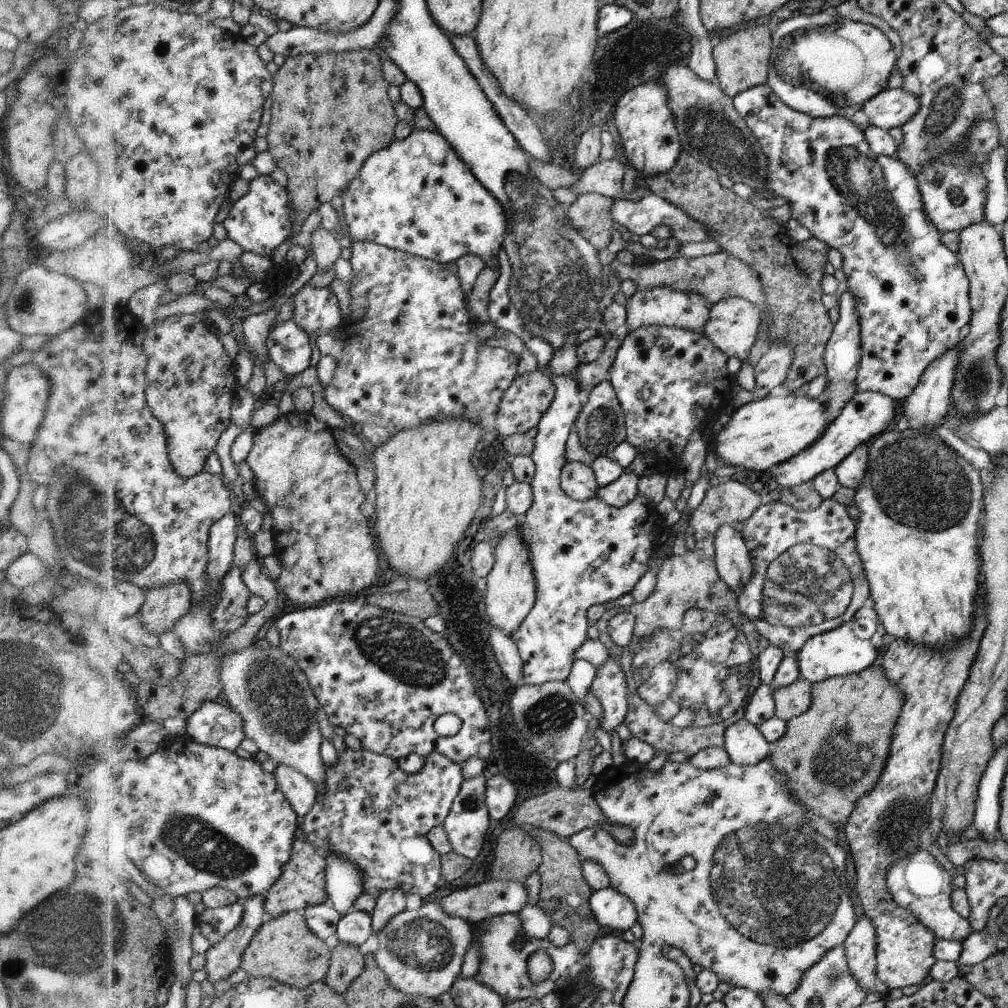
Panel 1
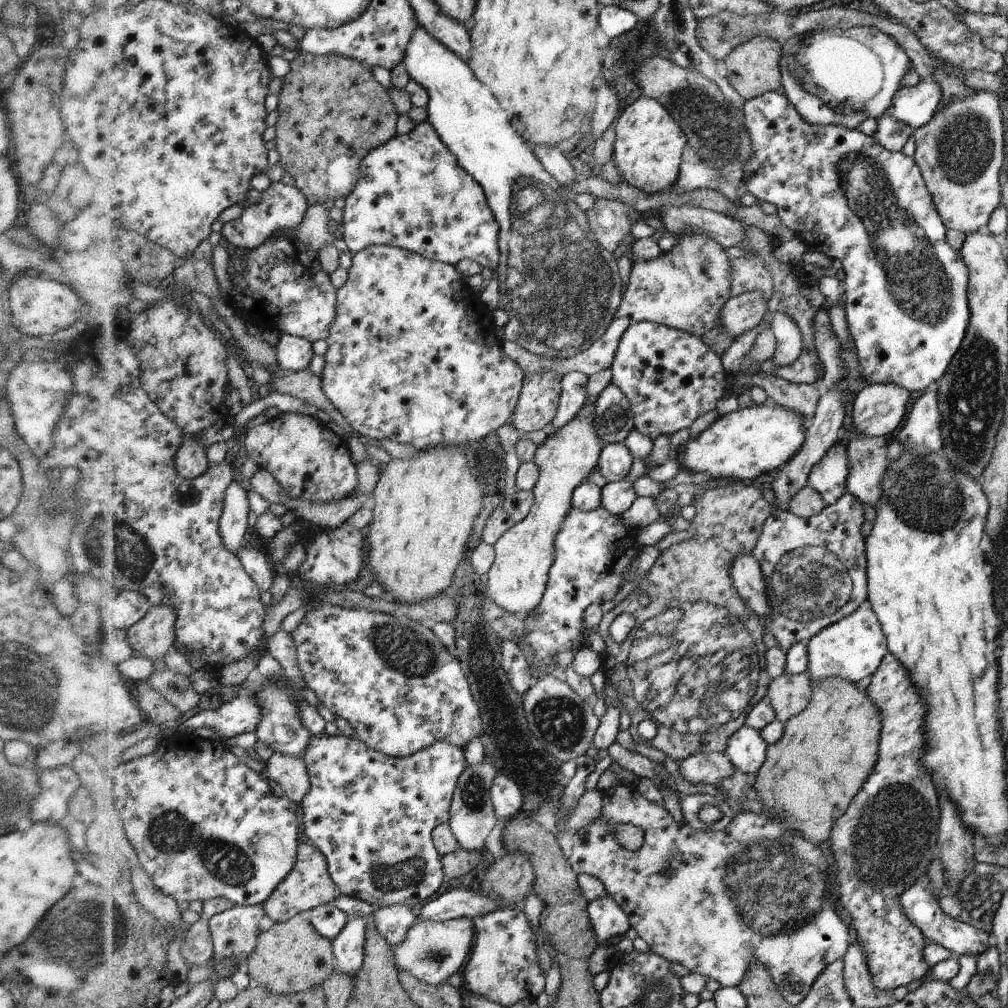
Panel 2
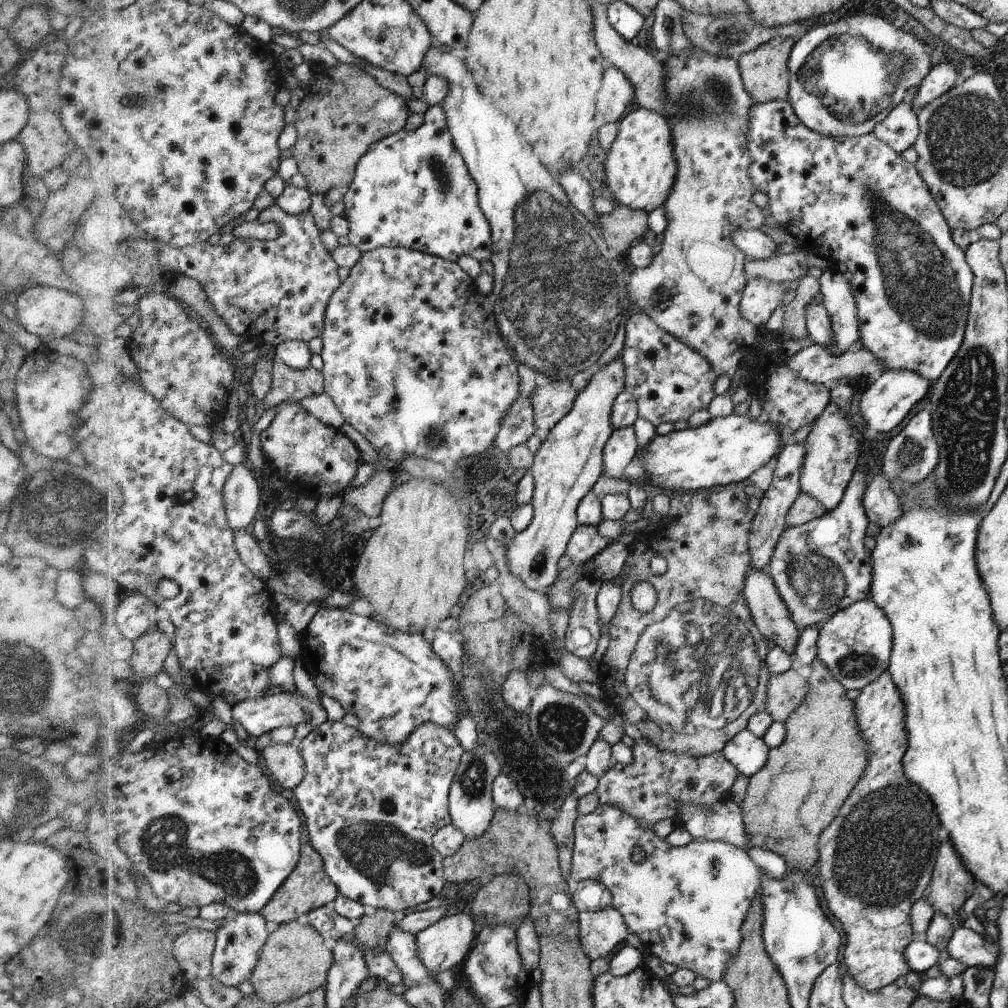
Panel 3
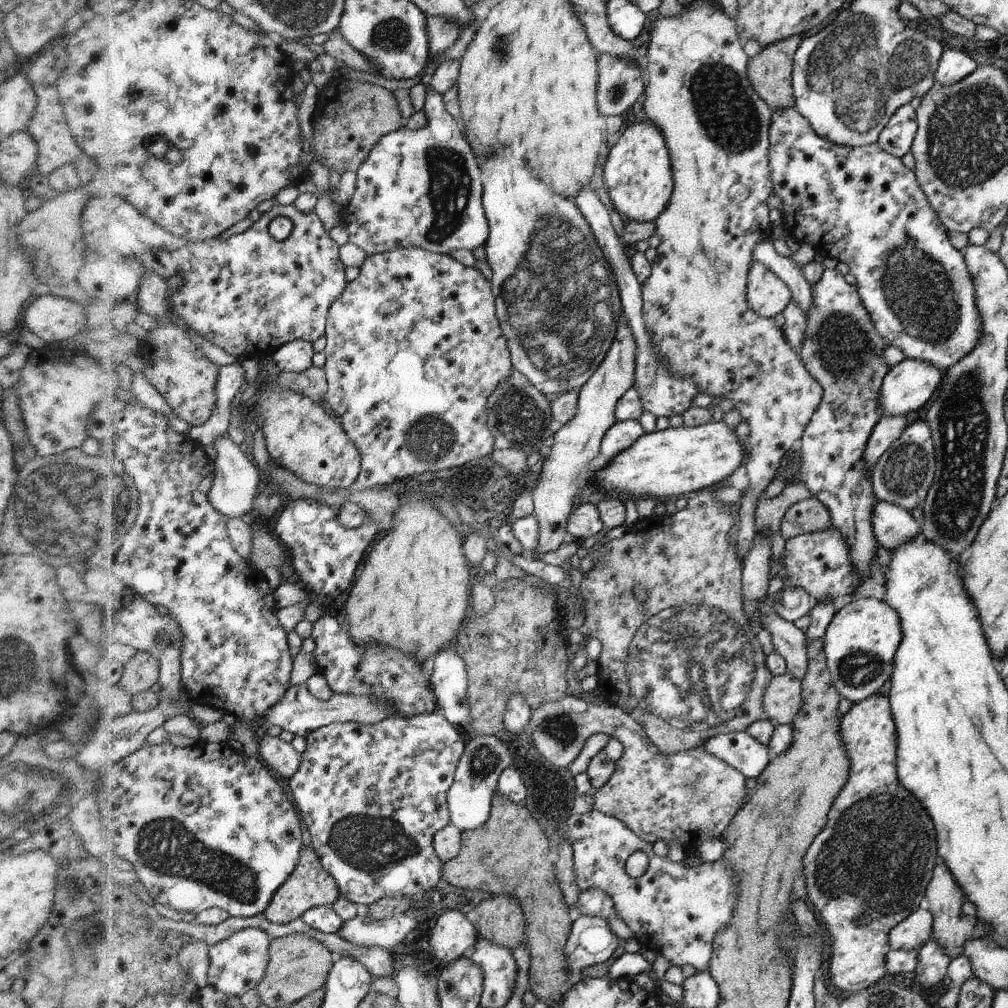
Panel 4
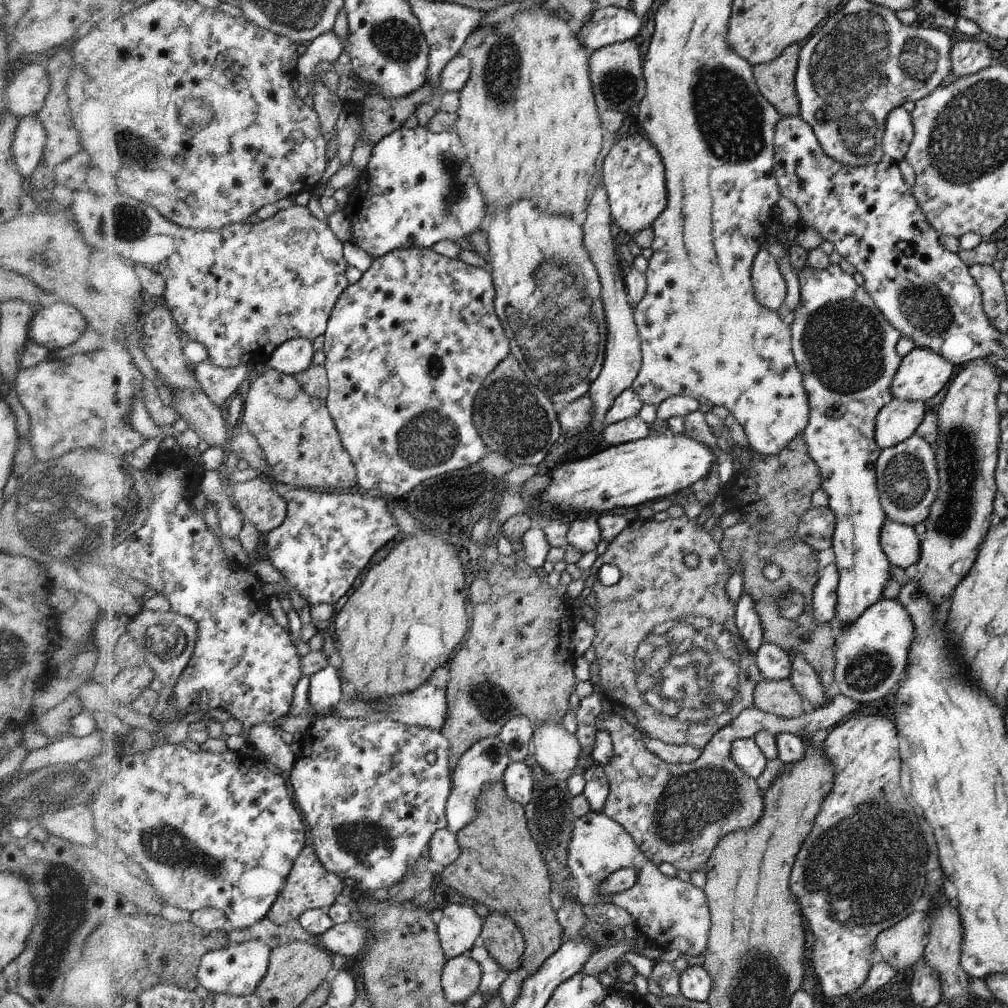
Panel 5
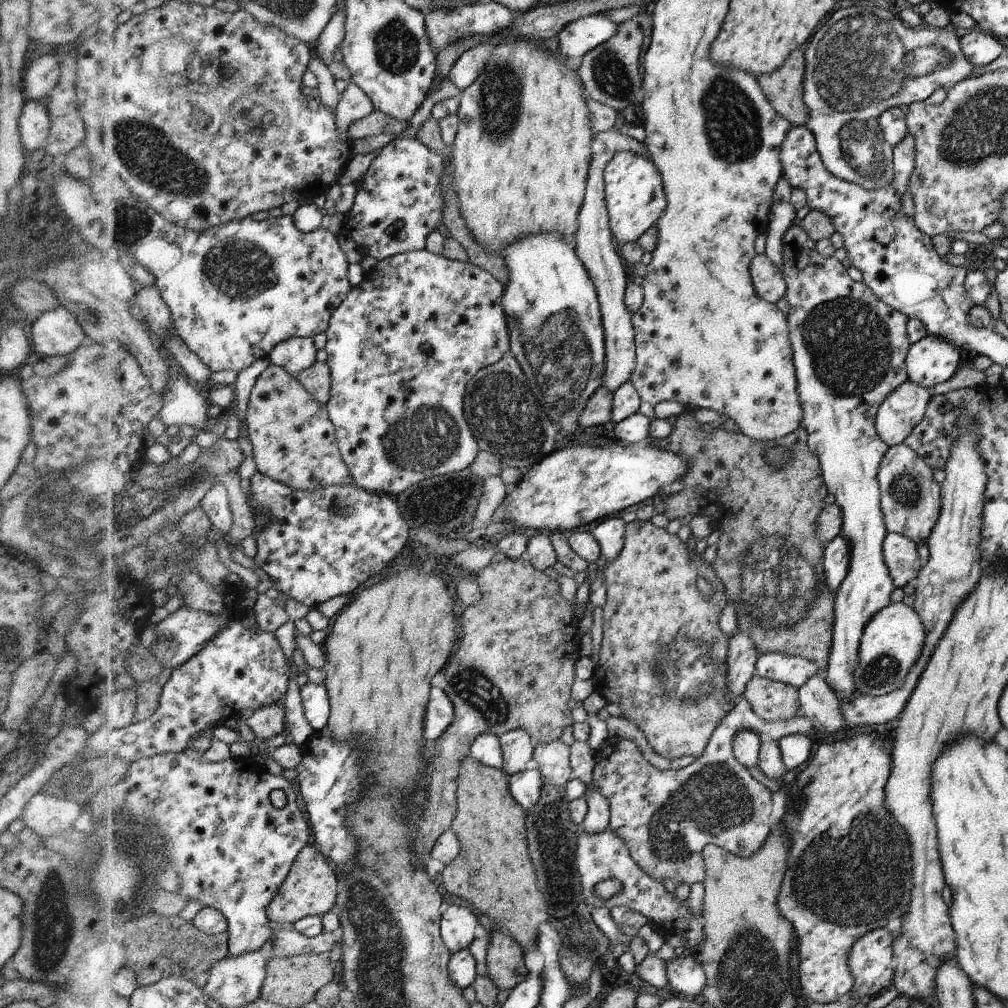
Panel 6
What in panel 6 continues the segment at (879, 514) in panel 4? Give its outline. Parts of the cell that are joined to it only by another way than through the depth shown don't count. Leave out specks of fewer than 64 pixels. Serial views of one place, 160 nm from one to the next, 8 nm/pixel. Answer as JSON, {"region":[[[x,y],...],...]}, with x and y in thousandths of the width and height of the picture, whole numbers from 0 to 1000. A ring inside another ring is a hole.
{"region":[[[880,529],[876,537],[876,550],[883,571],[891,583],[912,571],[915,560],[910,540],[903,533]]]}

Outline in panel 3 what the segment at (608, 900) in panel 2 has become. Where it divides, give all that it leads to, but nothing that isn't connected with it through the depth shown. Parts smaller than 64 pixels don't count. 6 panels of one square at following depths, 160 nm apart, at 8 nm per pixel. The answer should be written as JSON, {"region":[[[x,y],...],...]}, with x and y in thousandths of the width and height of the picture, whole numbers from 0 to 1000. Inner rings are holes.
{"region":[[[608,900],[574,906],[574,931],[578,943],[587,953],[606,949],[615,935],[621,935],[624,923],[618,908]]]}

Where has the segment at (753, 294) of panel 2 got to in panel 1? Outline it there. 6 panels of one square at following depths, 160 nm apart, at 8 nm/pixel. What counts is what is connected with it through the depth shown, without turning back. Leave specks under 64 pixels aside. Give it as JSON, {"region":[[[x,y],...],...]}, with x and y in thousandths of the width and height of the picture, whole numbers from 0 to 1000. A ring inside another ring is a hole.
{"region":[[[724,295],[712,299],[705,304],[704,317],[696,330],[722,354],[732,354],[734,357],[742,355],[746,342],[749,341],[756,315],[756,308],[736,295]]]}

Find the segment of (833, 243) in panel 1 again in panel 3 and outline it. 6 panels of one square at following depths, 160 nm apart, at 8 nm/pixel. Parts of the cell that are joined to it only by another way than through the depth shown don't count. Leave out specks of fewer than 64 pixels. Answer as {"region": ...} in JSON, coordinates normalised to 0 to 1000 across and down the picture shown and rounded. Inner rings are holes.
{"region":[[[769,99],[761,102],[750,102],[745,107],[745,128],[741,131],[743,152],[745,153],[744,174],[750,188],[762,193],[765,214],[772,223],[785,231],[792,239],[792,244],[800,250],[830,261],[837,260],[845,271],[844,285],[848,299],[851,301],[852,326],[857,345],[866,349],[872,358],[881,366],[899,366],[913,370],[925,379],[931,377],[944,357],[950,353],[951,347],[958,337],[959,315],[963,299],[965,270],[959,261],[958,250],[946,240],[943,225],[932,207],[932,201],[925,194],[923,187],[907,162],[902,162],[881,142],[863,132],[849,135],[821,136],[801,126],[789,112],[782,100]]]}

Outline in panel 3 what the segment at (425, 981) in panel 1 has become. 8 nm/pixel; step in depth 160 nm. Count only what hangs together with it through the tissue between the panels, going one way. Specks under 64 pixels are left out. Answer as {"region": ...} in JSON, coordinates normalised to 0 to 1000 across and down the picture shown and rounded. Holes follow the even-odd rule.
{"region":[[[461,906],[439,909],[413,930],[416,949],[432,967],[460,954],[470,935],[470,916]]]}

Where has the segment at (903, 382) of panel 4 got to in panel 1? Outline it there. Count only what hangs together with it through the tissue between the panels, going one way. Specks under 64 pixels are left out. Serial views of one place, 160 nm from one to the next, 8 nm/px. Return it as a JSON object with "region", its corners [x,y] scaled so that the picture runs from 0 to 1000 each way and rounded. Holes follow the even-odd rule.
{"region":[[[852,388],[836,405],[833,413],[823,419],[821,426],[808,441],[798,445],[789,453],[769,462],[767,473],[778,484],[805,477],[812,469],[828,465],[850,442],[861,440],[863,437],[879,428],[889,414],[889,398],[875,390]]]}

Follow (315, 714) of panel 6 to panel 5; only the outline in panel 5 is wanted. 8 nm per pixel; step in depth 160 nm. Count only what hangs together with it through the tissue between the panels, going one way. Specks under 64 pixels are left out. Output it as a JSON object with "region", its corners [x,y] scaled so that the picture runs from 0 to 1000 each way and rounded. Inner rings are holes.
{"region":[[[325,661],[309,673],[308,696],[315,706],[315,712],[325,711],[340,696],[339,674],[337,665],[333,665],[331,661]]]}

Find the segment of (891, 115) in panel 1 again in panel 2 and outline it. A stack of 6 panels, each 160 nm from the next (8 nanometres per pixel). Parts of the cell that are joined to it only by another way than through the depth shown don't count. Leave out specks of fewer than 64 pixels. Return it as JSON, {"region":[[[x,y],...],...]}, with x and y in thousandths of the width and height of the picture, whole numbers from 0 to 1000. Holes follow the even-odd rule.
{"region":[[[925,77],[913,79],[908,85],[896,86],[888,93],[881,113],[909,129],[924,119],[934,101],[935,86]]]}

